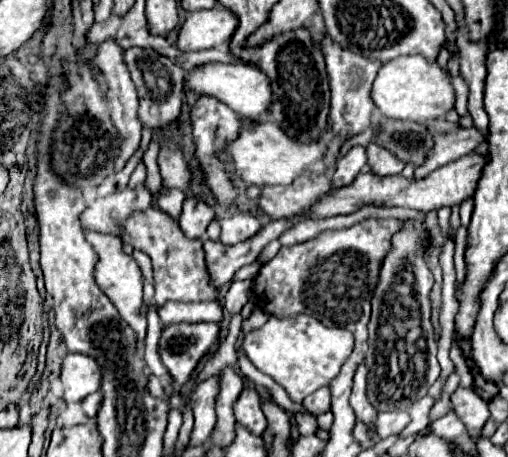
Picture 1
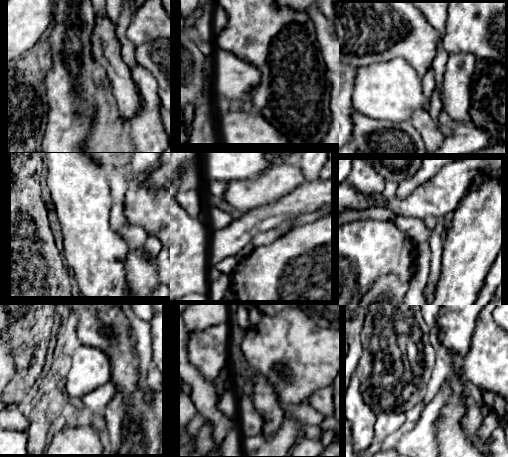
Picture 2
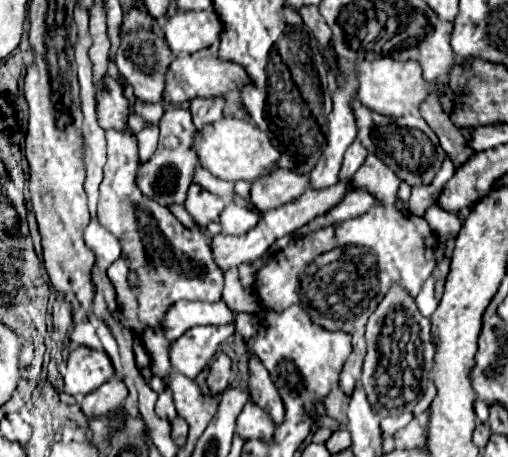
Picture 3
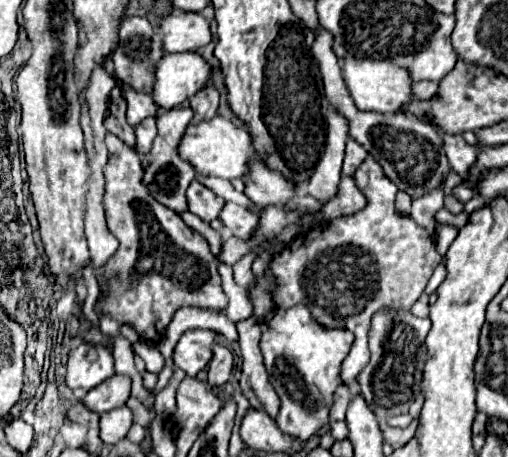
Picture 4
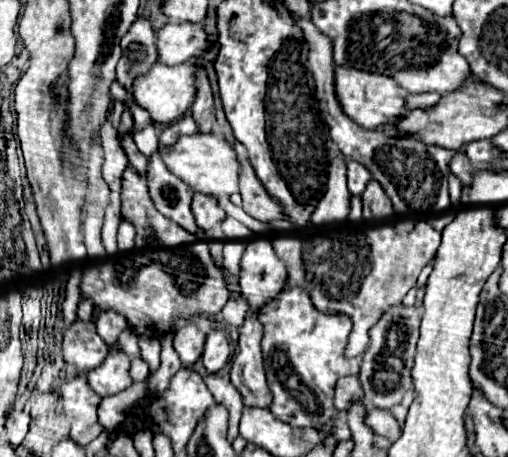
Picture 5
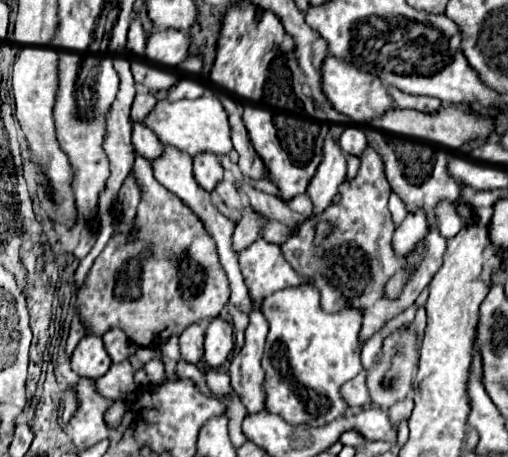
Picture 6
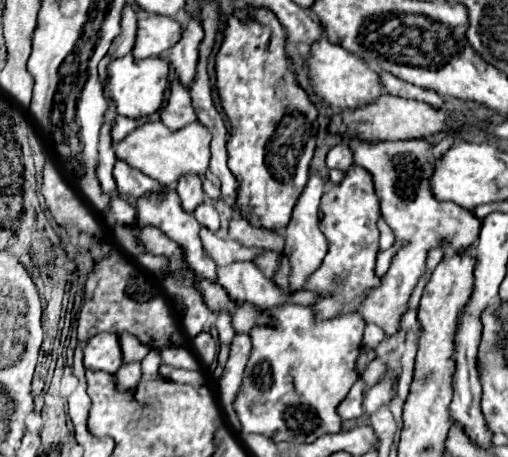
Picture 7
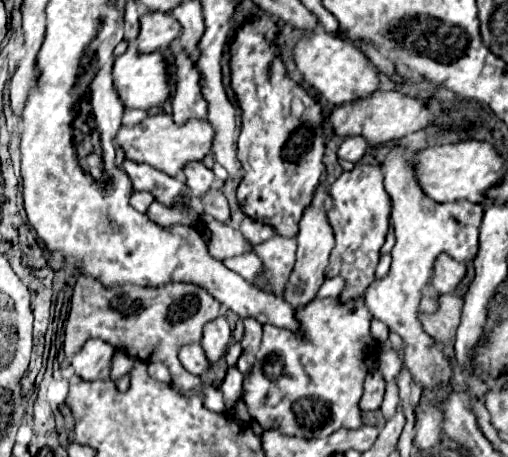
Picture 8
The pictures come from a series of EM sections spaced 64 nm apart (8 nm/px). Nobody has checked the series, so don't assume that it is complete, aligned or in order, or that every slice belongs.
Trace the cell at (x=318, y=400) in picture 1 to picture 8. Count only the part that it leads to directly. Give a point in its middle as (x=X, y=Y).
(x=374, y=388)

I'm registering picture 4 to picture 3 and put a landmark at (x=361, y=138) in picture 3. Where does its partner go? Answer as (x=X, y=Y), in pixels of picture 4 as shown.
(x=361, y=138)

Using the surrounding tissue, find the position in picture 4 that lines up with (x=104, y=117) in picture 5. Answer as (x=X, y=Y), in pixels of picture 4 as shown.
(x=102, y=107)

